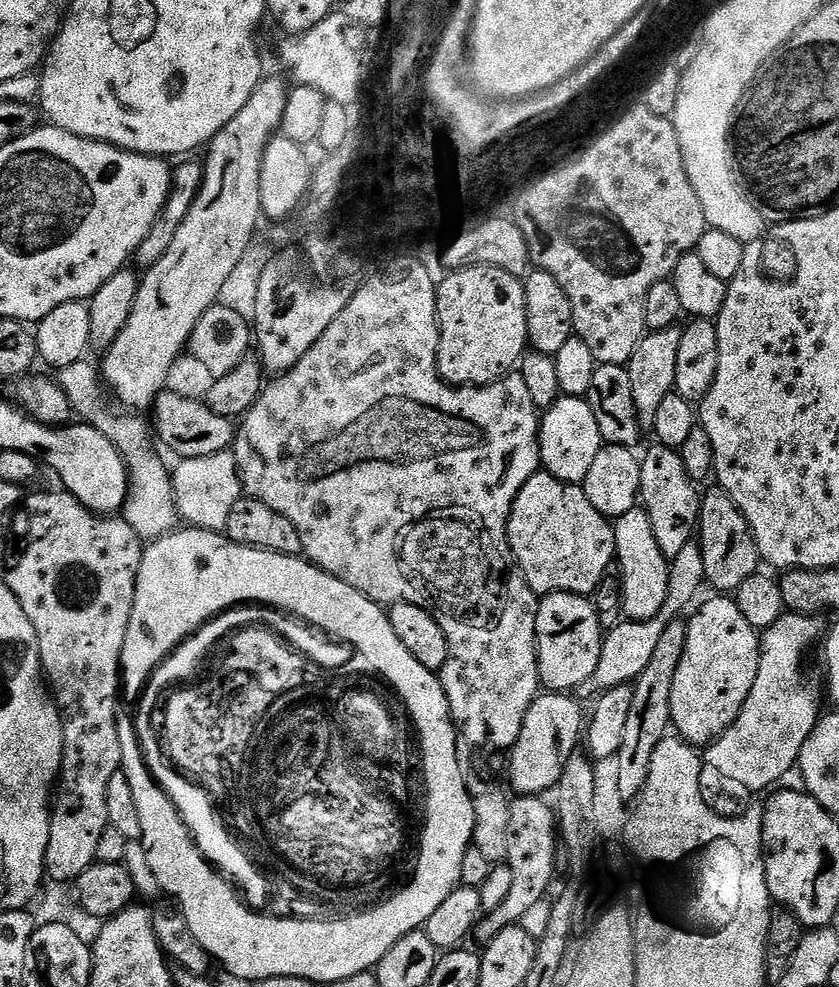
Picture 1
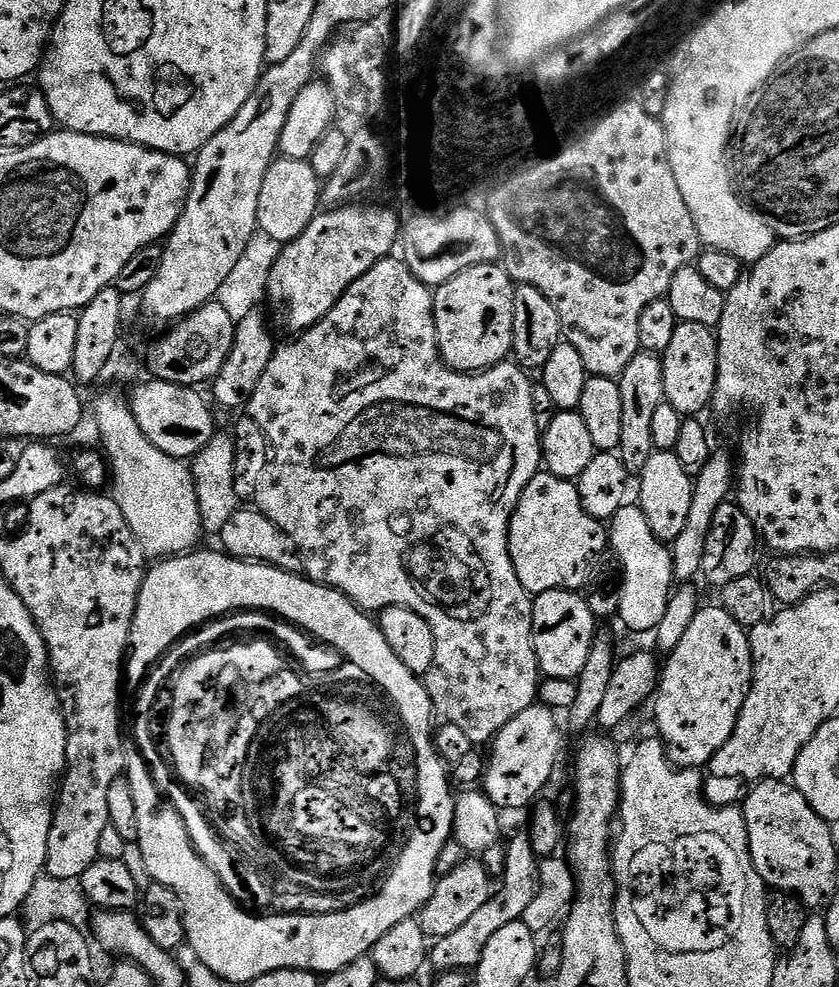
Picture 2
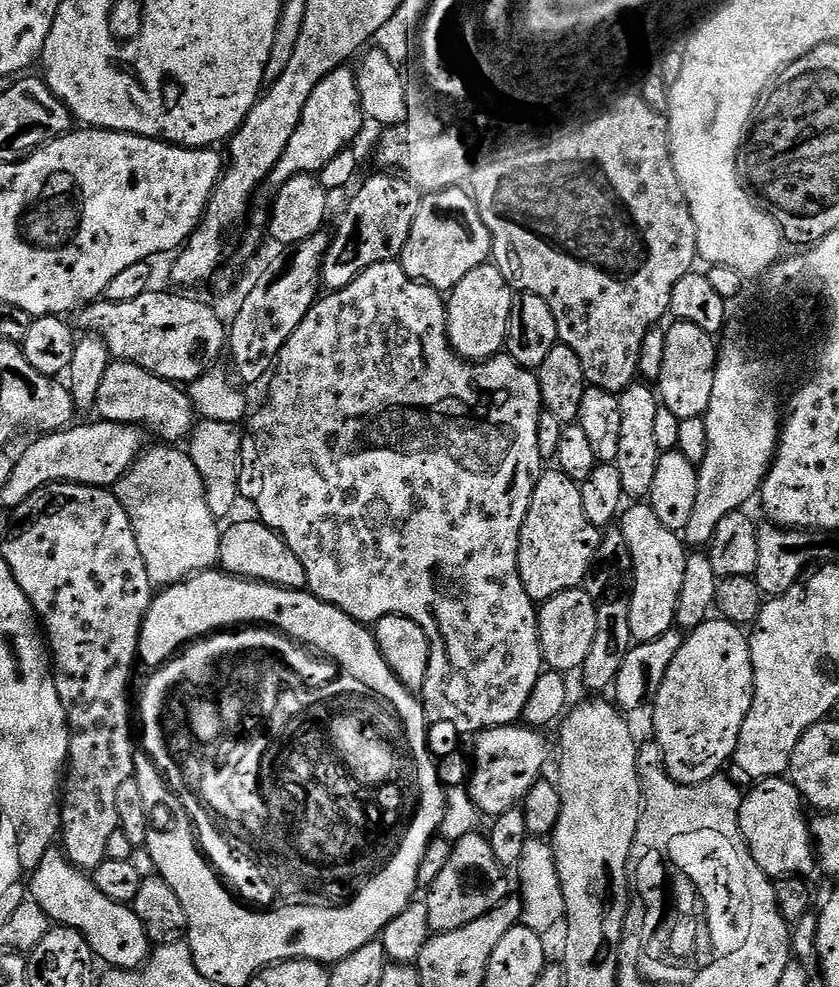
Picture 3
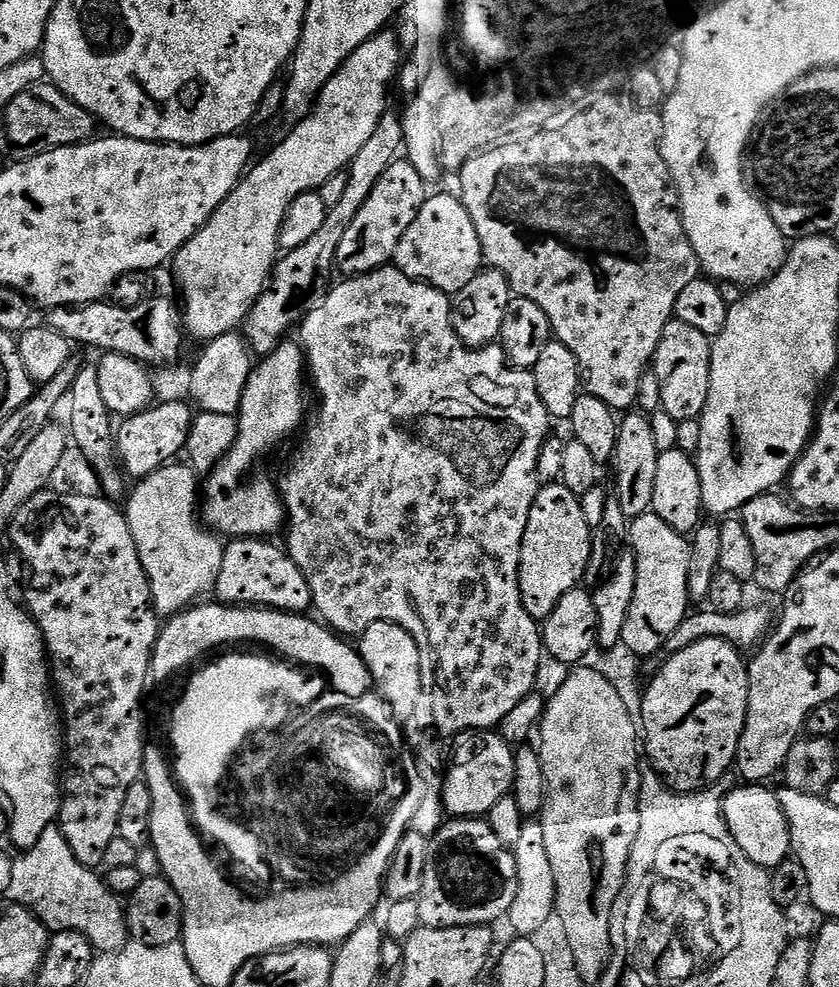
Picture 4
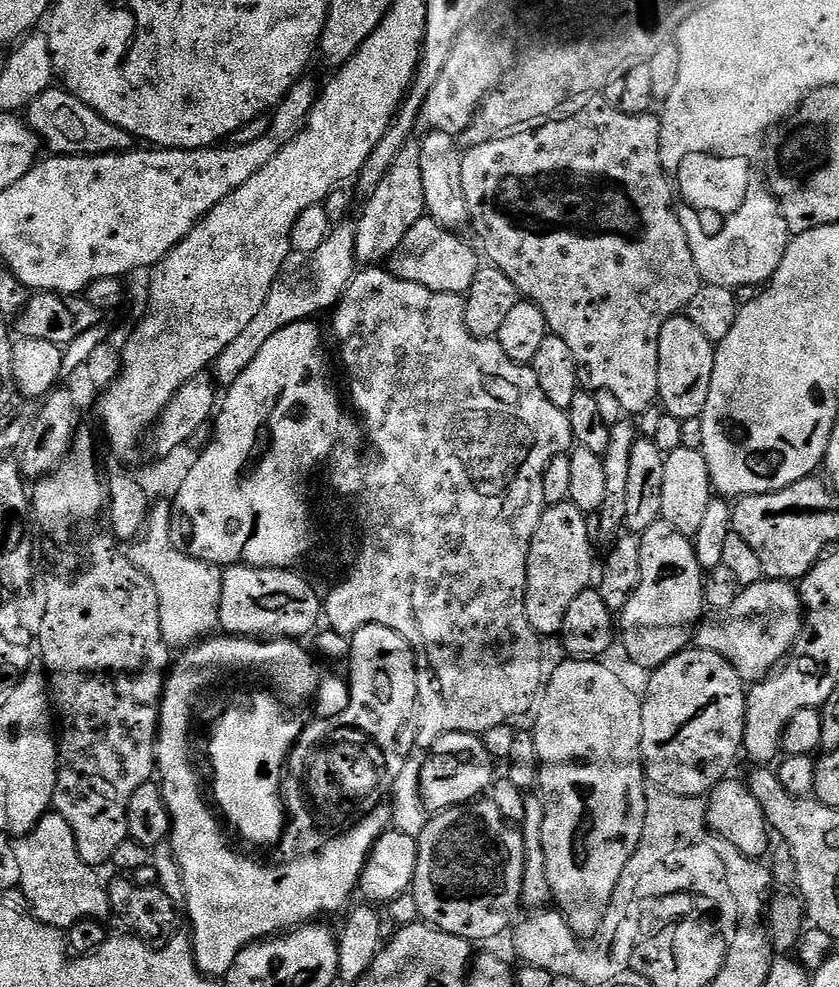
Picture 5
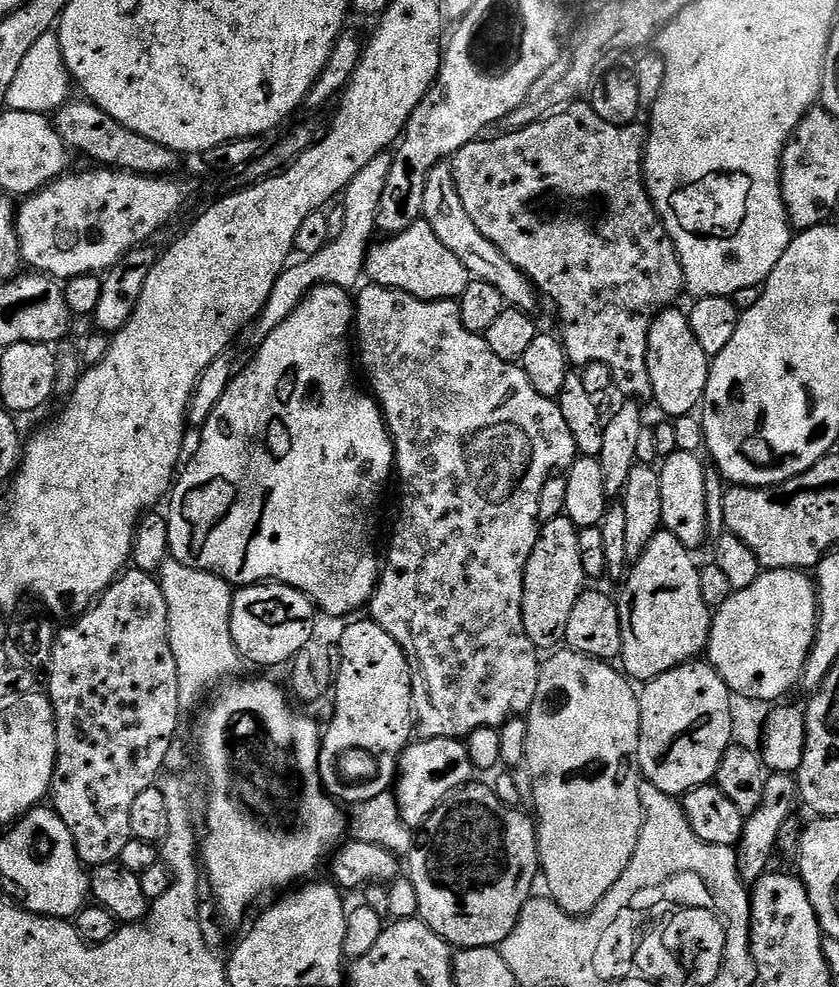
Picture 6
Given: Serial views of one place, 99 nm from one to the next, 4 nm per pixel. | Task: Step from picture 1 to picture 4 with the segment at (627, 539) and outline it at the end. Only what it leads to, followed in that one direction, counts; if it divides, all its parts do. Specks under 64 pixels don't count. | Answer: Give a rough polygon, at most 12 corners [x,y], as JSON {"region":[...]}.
{"region":[[649,510],[631,521],[637,589],[621,638],[663,653],[690,614],[692,546]]}

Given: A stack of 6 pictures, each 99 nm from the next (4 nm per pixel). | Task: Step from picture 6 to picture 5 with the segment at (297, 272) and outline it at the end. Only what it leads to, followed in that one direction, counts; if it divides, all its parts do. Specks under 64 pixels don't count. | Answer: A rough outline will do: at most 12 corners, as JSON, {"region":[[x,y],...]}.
{"region":[[335,225],[308,273],[272,287],[214,376],[233,384],[278,330],[335,309],[358,271],[356,230]]}

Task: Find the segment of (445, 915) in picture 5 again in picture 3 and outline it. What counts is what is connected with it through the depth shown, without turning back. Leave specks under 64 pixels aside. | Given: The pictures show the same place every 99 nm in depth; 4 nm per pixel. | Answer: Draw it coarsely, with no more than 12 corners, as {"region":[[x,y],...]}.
{"region":[[489,837],[453,843],[427,889],[433,933],[458,930],[510,895]]}

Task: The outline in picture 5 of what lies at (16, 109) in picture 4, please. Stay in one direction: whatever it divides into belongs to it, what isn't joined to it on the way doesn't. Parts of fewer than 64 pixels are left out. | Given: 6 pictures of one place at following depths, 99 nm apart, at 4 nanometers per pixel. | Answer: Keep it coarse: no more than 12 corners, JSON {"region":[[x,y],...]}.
{"region":[[60,86],[26,122],[57,156],[131,152],[133,136]]}

